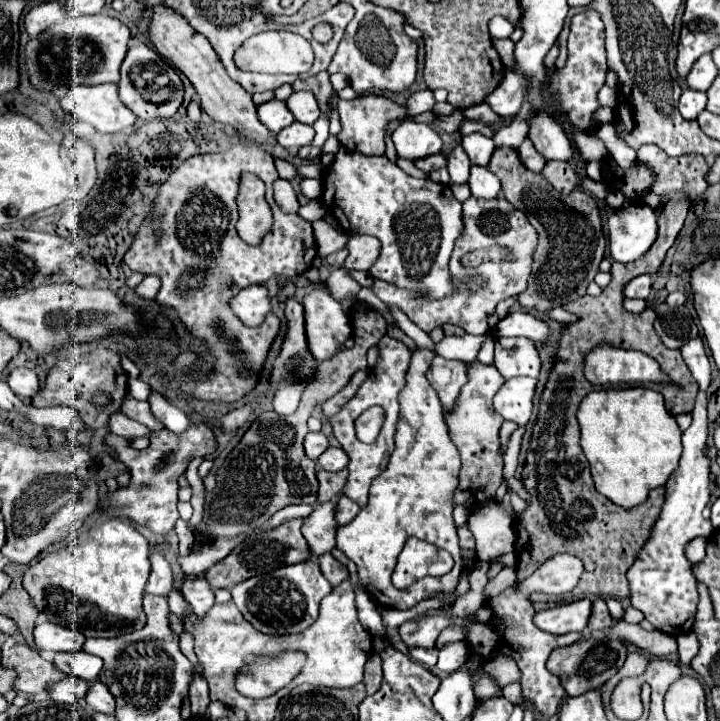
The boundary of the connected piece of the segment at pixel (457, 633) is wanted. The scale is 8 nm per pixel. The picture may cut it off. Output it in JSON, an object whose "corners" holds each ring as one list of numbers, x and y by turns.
{"corners":[[455,626,444,629,436,640,435,648,440,650,445,643,455,642,460,637,465,637,465,629,463,627]]}

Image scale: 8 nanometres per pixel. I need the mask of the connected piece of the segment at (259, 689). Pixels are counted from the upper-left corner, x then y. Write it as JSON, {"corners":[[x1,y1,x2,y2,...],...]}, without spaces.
{"corners":[[285,651,275,657,249,655,235,675,235,687,245,697,265,699,289,685,305,661,305,654,297,651]]}

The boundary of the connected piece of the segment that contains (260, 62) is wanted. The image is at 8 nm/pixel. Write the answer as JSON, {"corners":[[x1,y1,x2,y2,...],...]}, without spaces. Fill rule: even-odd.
{"corners":[[265,31,243,43,243,47,235,53,235,63,243,71,259,71,259,73,291,73,301,75,313,65,313,49,307,39,289,31]]}

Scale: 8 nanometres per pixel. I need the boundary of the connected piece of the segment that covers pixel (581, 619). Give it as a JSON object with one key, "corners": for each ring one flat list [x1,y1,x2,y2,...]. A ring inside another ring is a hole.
{"corners":[[585,597,553,609,537,611,533,617,533,623,541,631,563,635,569,631,585,631,589,615,591,615,591,601]]}

